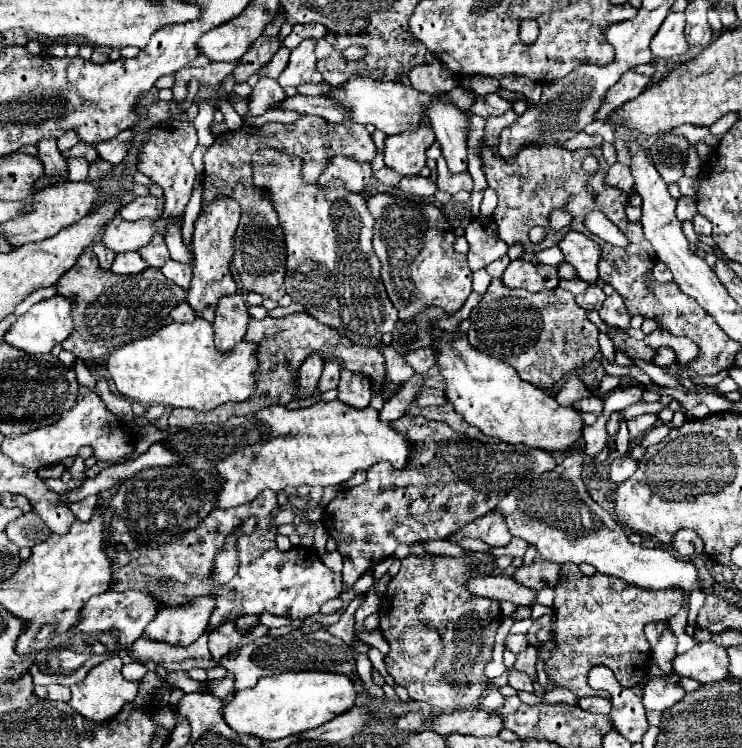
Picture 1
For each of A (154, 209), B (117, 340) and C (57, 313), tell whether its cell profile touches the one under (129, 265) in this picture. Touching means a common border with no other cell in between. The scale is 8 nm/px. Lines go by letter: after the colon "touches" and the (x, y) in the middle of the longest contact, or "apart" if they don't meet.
A: apart
B: touches (130, 274)
C: apart

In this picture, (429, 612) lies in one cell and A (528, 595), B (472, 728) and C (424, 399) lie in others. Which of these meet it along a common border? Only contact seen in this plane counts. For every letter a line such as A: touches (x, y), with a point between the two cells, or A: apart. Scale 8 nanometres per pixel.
A: touches (480, 595)
B: touches (456, 710)
C: apart

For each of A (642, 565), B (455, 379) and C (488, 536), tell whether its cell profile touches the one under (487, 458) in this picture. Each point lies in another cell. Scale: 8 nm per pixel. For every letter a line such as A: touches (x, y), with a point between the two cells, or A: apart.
A: touches (522, 482)
B: touches (523, 445)
C: touches (471, 521)

